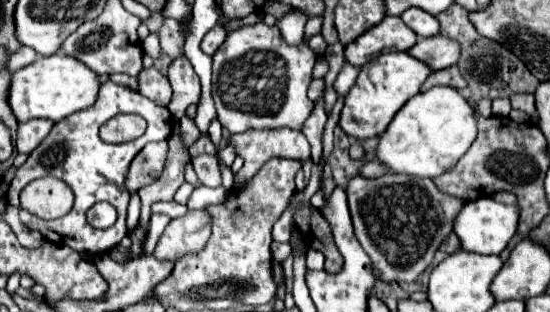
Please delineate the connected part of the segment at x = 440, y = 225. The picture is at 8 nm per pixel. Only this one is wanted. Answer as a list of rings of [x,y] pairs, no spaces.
[[[397,173],[379,179],[351,179],[347,201],[357,241],[389,283],[411,283],[431,265],[435,251],[451,235],[453,221],[465,205],[465,201],[441,193],[431,179]]]

